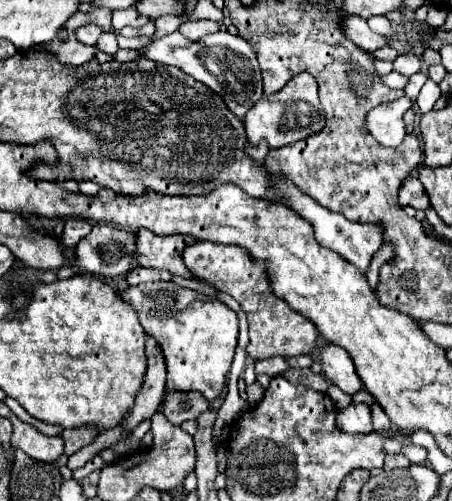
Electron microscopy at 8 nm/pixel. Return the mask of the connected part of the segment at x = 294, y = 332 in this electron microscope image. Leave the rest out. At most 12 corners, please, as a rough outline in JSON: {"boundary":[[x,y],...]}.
{"boundary":[[199,241],[187,269],[239,301],[259,361],[317,347],[311,319],[271,291],[267,263]]}

